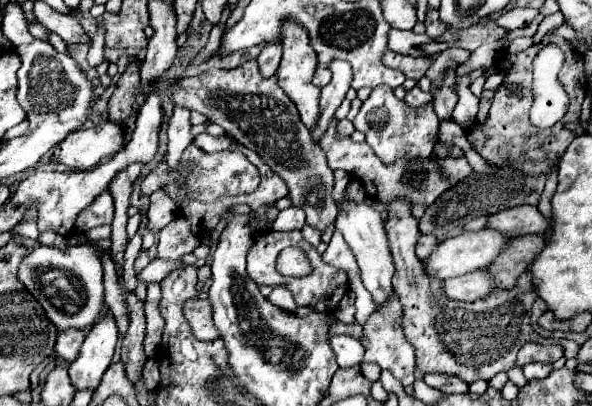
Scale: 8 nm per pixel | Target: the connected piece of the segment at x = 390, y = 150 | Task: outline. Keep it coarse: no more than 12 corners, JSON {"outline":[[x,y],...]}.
{"outline":[[390,86],[360,106],[354,126],[382,162],[432,156],[432,106],[410,110]]}

